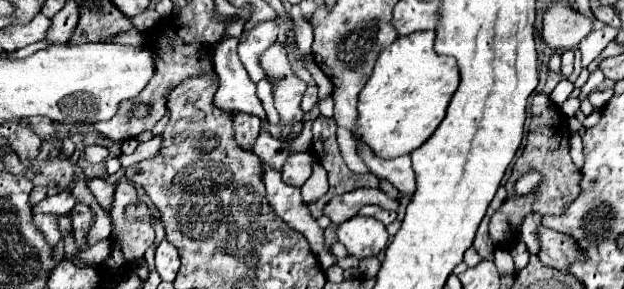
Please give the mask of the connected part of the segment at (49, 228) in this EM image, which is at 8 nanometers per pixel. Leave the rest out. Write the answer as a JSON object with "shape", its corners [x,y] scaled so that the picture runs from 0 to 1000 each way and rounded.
{"shape":[[[58,740],[58,747],[54,747],[54,775],[58,775],[58,789],[71,810],[74,837],[77,837],[80,851],[90,851],[90,844],[93,844],[90,747],[83,747],[83,740]]]}

